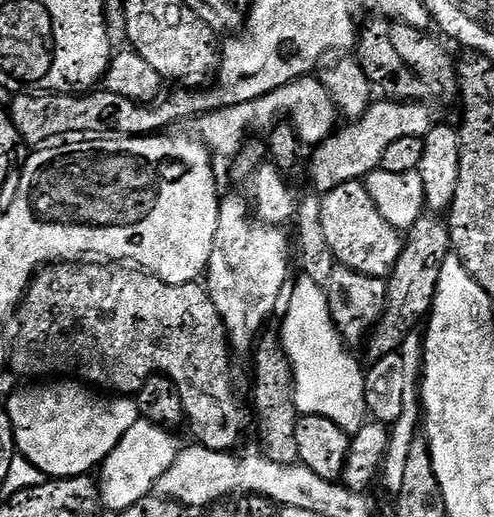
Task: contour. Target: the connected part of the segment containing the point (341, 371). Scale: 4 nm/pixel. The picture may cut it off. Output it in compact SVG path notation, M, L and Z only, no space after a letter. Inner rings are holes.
M298 278L297 287L288 291L284 303L285 319L279 329L285 355L293 369L293 402L298 415L323 416L335 420L341 430L356 432L367 422L363 366L361 370L360 364L349 358L350 351L343 348L341 335L331 320L331 308L323 287L310 278Z

